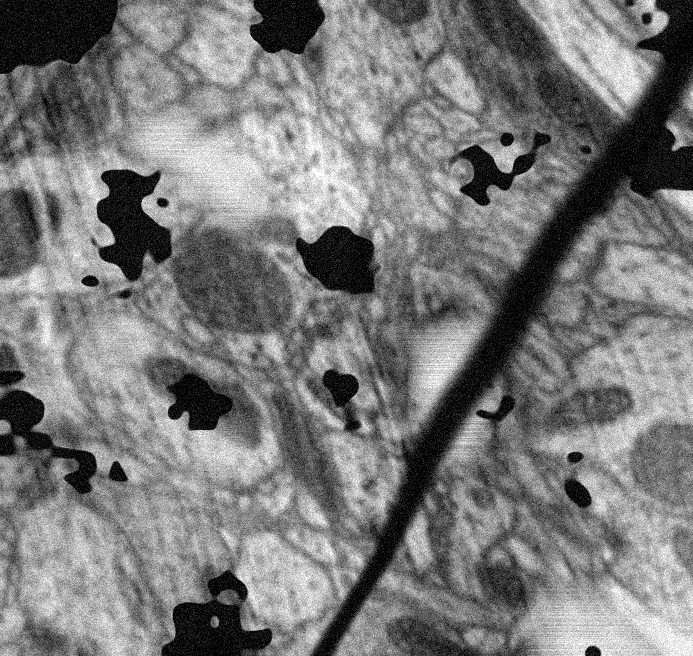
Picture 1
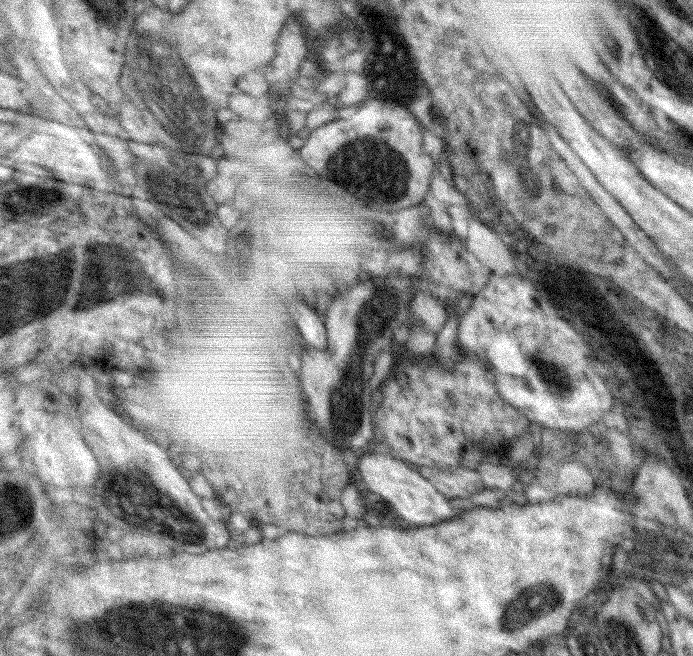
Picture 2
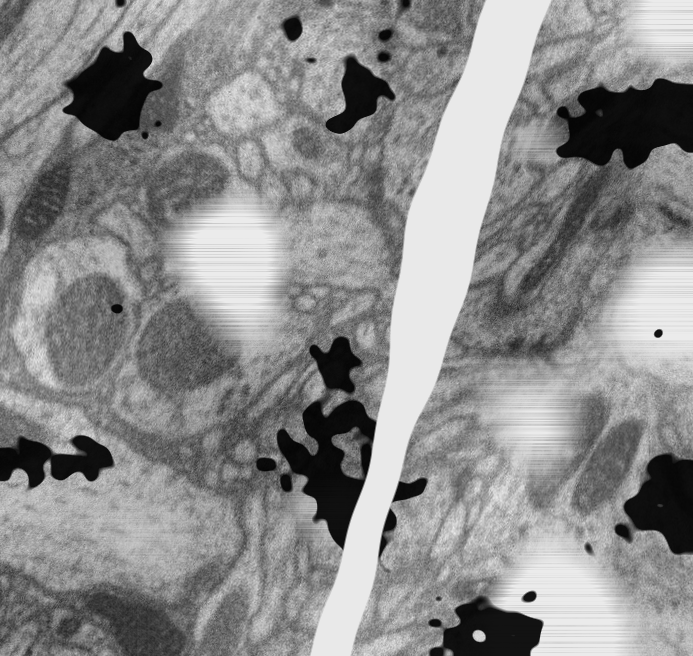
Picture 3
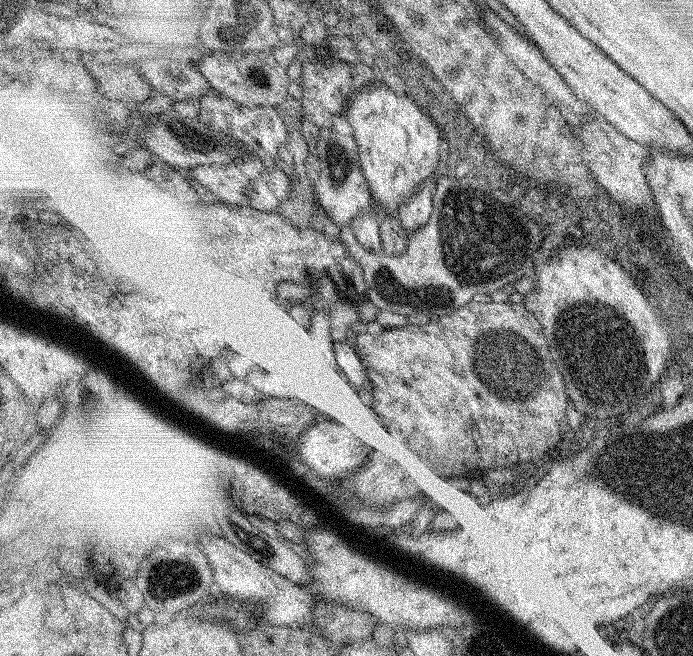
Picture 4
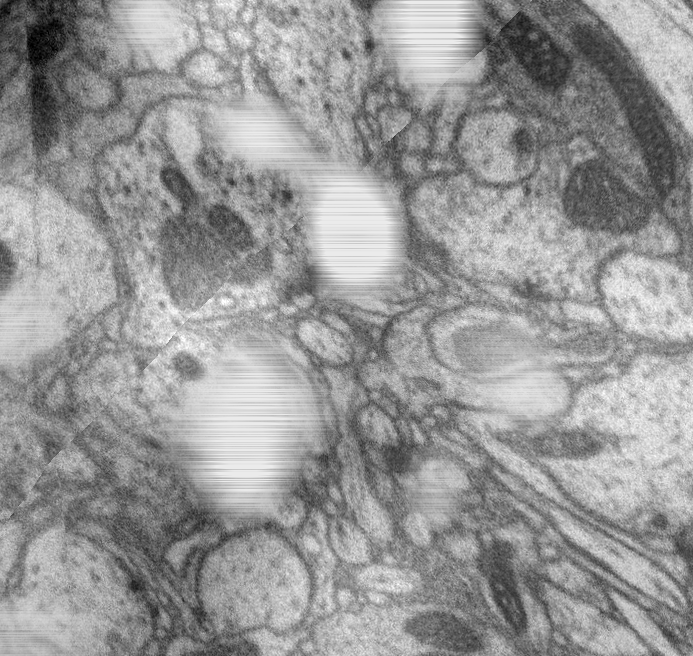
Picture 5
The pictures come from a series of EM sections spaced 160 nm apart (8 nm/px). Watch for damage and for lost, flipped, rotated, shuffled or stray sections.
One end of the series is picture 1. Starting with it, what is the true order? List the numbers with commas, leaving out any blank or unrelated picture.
1, 5, 3, 4, 2

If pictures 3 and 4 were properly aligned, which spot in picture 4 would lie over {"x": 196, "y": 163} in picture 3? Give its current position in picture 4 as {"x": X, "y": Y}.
{"x": 471, "y": 178}

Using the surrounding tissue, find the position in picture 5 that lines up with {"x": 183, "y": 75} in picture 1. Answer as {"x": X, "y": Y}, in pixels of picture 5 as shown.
{"x": 146, "y": 73}

